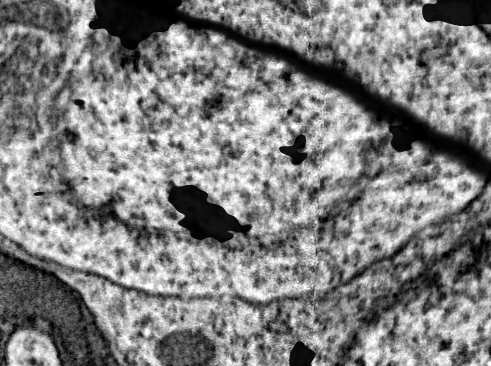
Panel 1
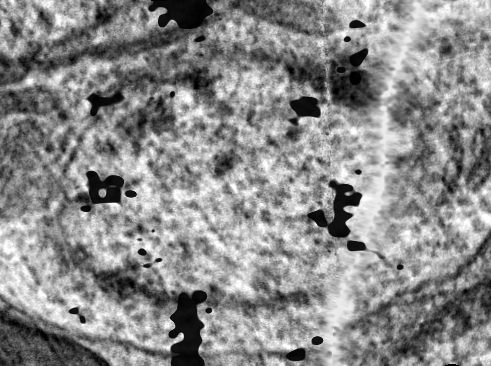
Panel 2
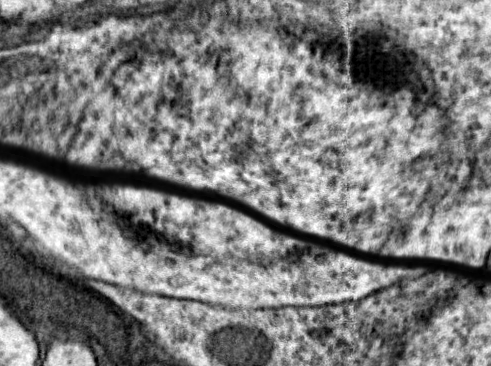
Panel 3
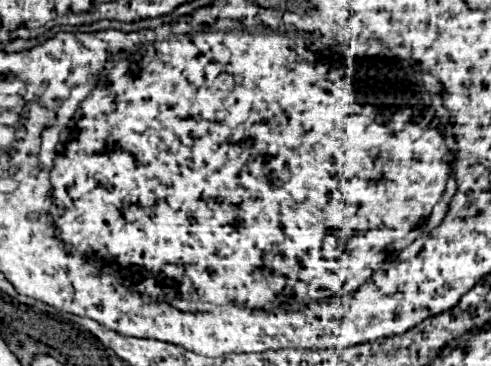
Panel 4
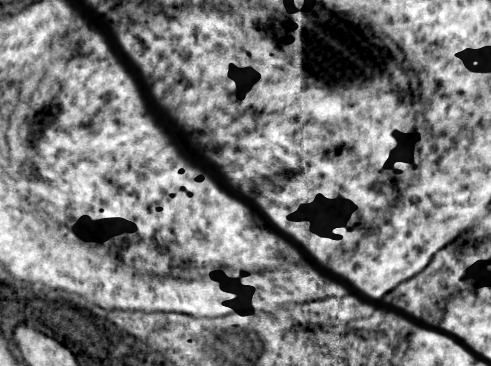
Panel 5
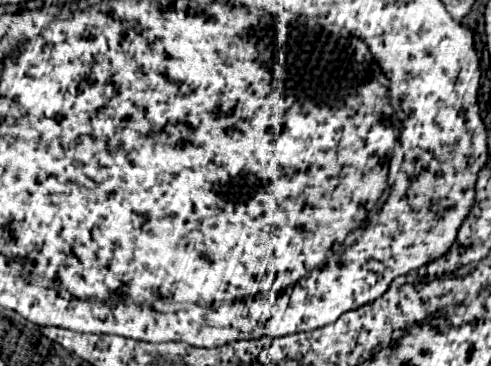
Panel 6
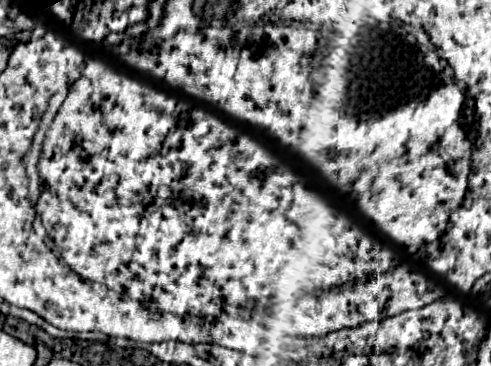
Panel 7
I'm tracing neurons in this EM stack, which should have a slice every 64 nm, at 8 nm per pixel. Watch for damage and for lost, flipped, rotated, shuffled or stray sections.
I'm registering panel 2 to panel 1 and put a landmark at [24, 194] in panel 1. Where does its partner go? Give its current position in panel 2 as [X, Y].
[42, 263]

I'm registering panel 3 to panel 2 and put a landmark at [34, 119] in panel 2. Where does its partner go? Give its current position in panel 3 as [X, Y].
[54, 83]

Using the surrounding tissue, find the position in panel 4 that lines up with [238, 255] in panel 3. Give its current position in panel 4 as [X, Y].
[224, 294]

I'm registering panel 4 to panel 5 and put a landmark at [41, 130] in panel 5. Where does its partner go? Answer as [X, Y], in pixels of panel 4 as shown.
[63, 149]

